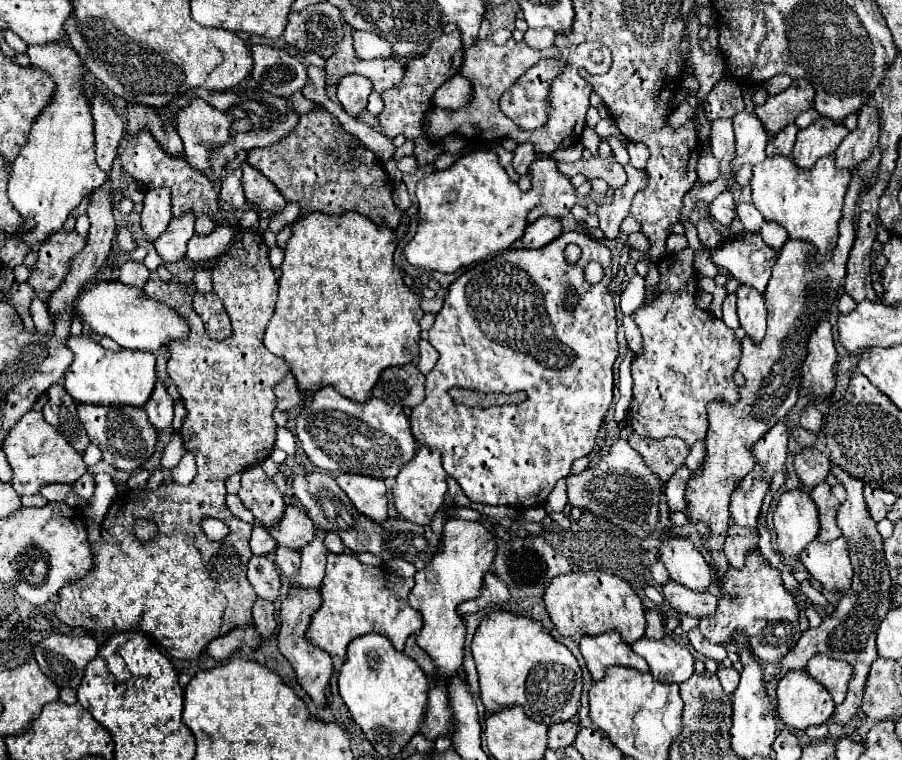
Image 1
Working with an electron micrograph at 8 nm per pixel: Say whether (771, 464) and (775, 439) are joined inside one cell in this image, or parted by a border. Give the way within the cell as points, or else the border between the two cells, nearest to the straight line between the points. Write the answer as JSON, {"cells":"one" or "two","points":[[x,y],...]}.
{"cells":"one","points":[[775,452]]}

